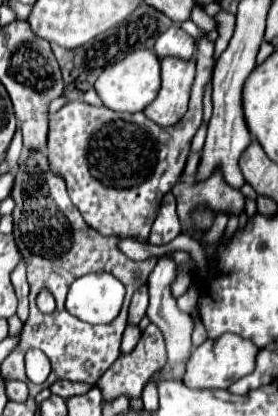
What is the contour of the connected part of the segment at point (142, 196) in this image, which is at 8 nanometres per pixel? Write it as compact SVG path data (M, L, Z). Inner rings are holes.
M205 38L199 40L195 58L197 76L191 88L189 110L175 126L171 126L171 134L167 128L151 122L143 112L119 114L105 106L91 106L85 102L70 101L49 116L49 166L65 180L71 202L97 232L141 242L147 242L149 238L151 244L169 244L181 234L171 188L177 184L185 168L191 140L203 120L201 98L213 70L213 42ZM157 206L161 206L159 214ZM153 218L157 220L153 222Z

